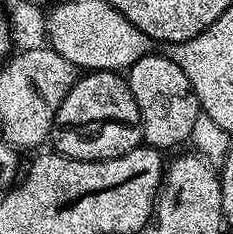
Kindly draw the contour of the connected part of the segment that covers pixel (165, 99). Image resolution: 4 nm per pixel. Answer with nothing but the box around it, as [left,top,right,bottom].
[127,52,203,152]

